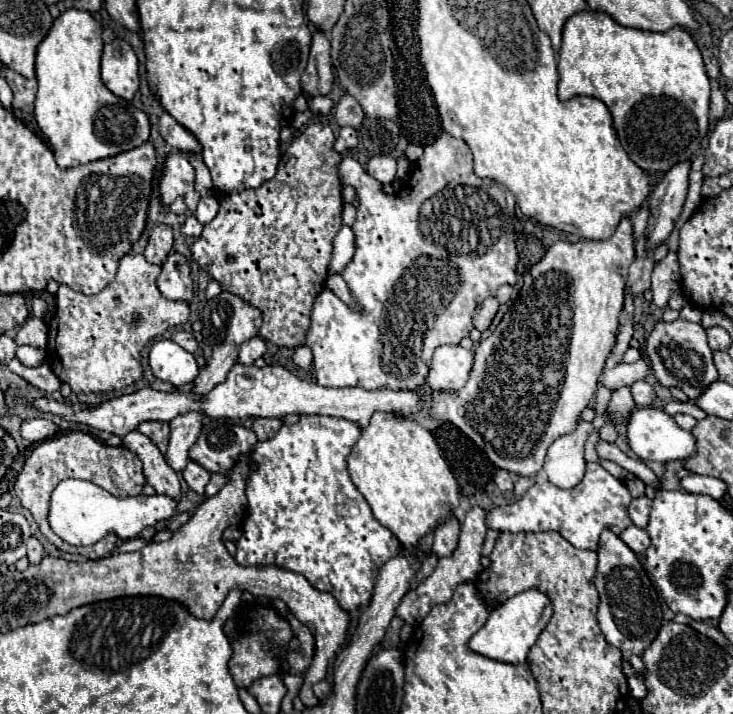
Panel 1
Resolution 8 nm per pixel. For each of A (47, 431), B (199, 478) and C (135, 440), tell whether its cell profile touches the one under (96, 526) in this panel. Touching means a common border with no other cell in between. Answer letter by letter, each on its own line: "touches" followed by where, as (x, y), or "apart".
A: apart
B: apart
C: touches (167, 495)

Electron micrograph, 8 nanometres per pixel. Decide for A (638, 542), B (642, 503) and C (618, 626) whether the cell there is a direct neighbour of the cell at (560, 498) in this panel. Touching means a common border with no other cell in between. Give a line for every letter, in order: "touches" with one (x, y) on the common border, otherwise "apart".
A: touches (625, 528)
B: touches (628, 512)
C: touches (601, 534)

